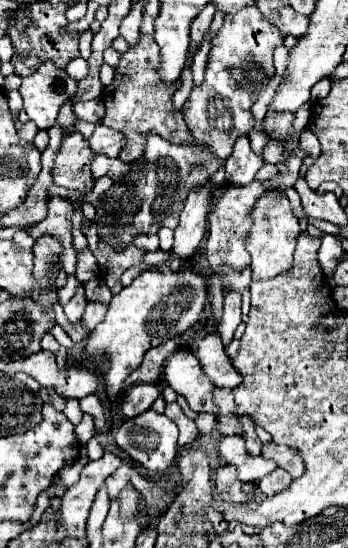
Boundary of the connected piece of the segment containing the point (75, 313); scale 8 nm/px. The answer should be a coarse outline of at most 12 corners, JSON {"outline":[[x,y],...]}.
{"outline":[[79,282],[73,298],[63,304],[71,324],[81,320],[87,306],[83,282]]}

